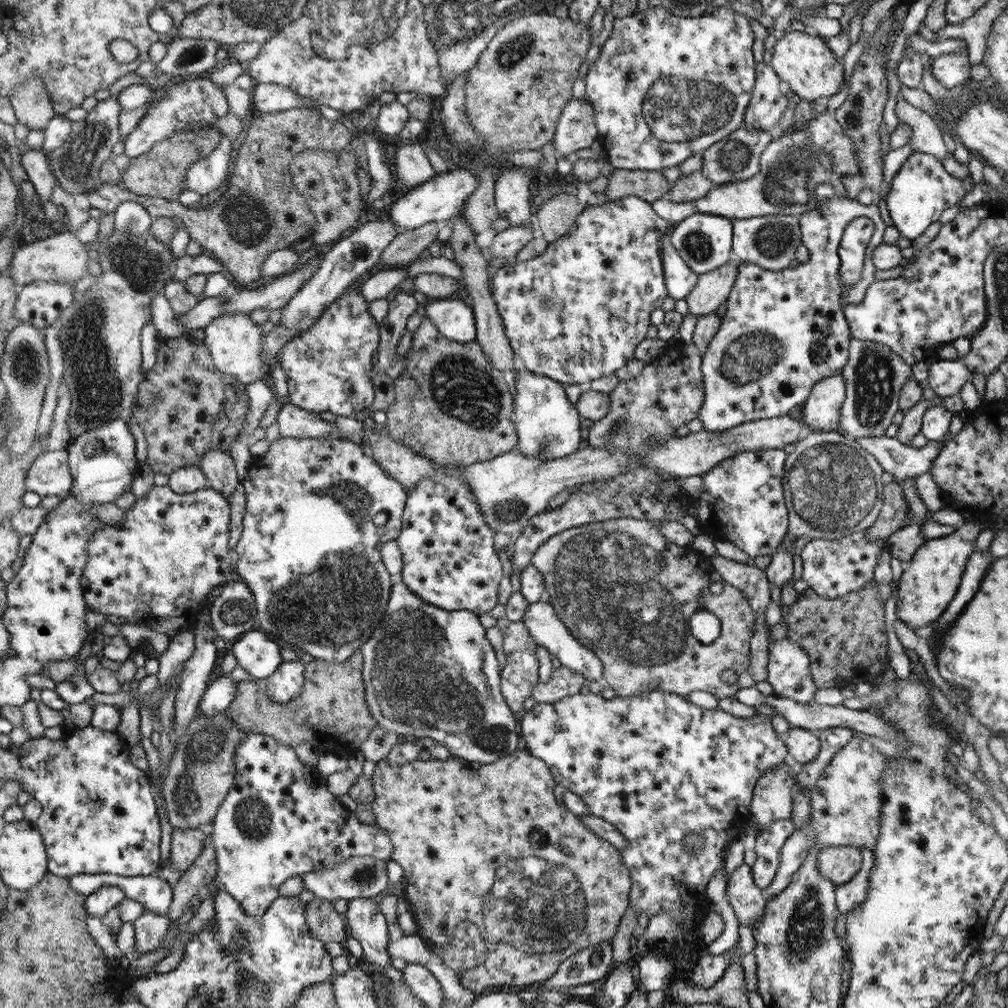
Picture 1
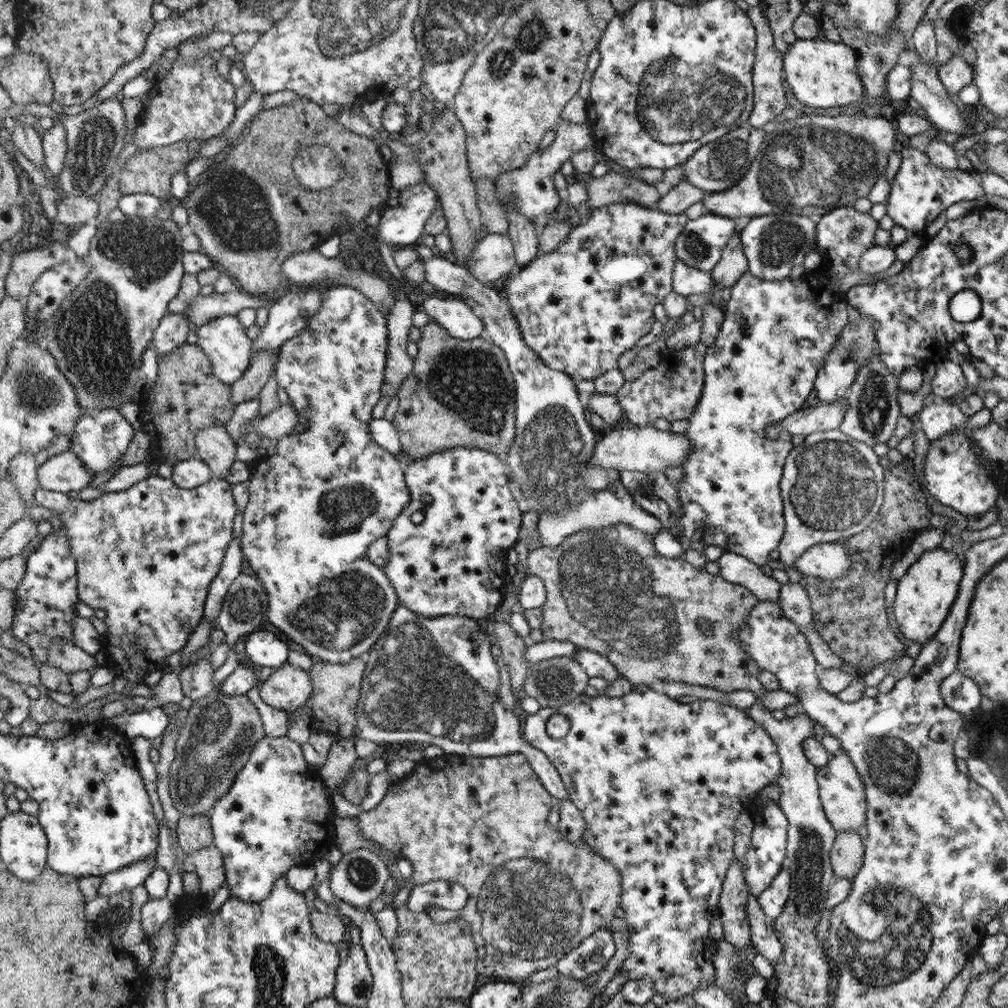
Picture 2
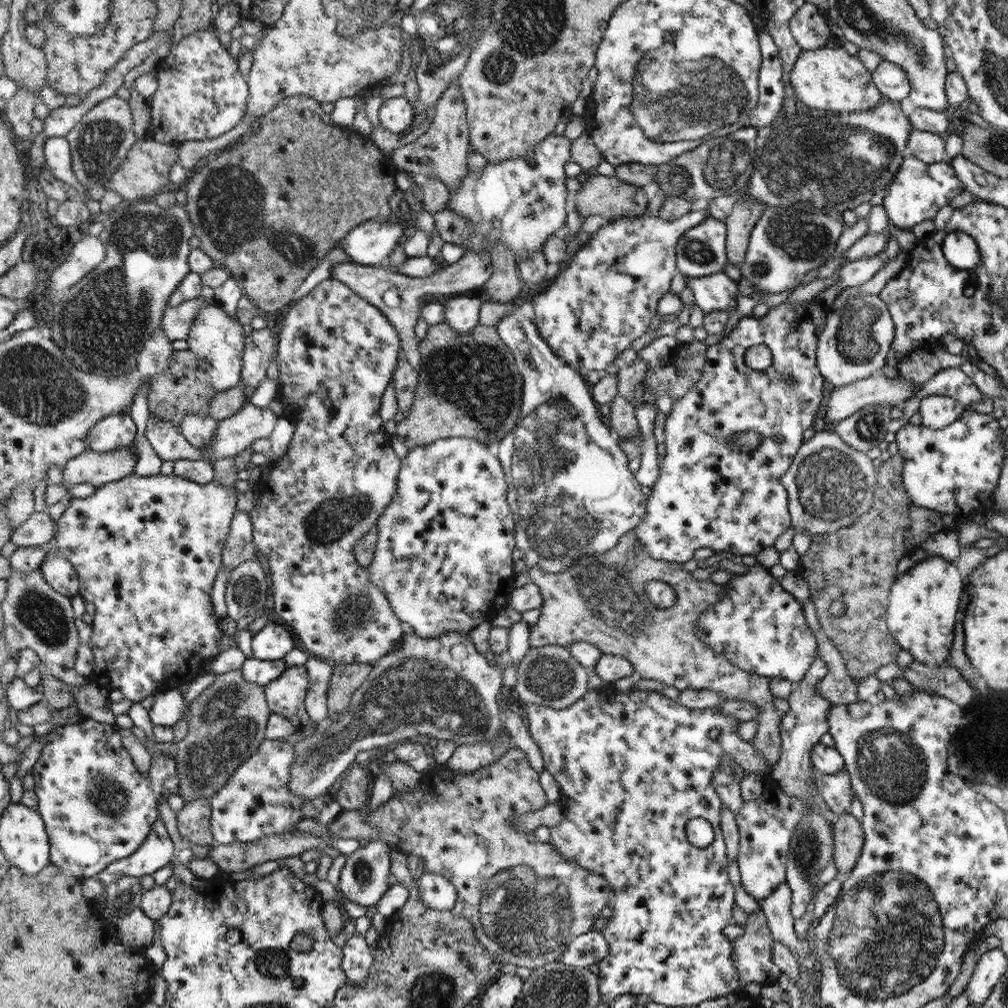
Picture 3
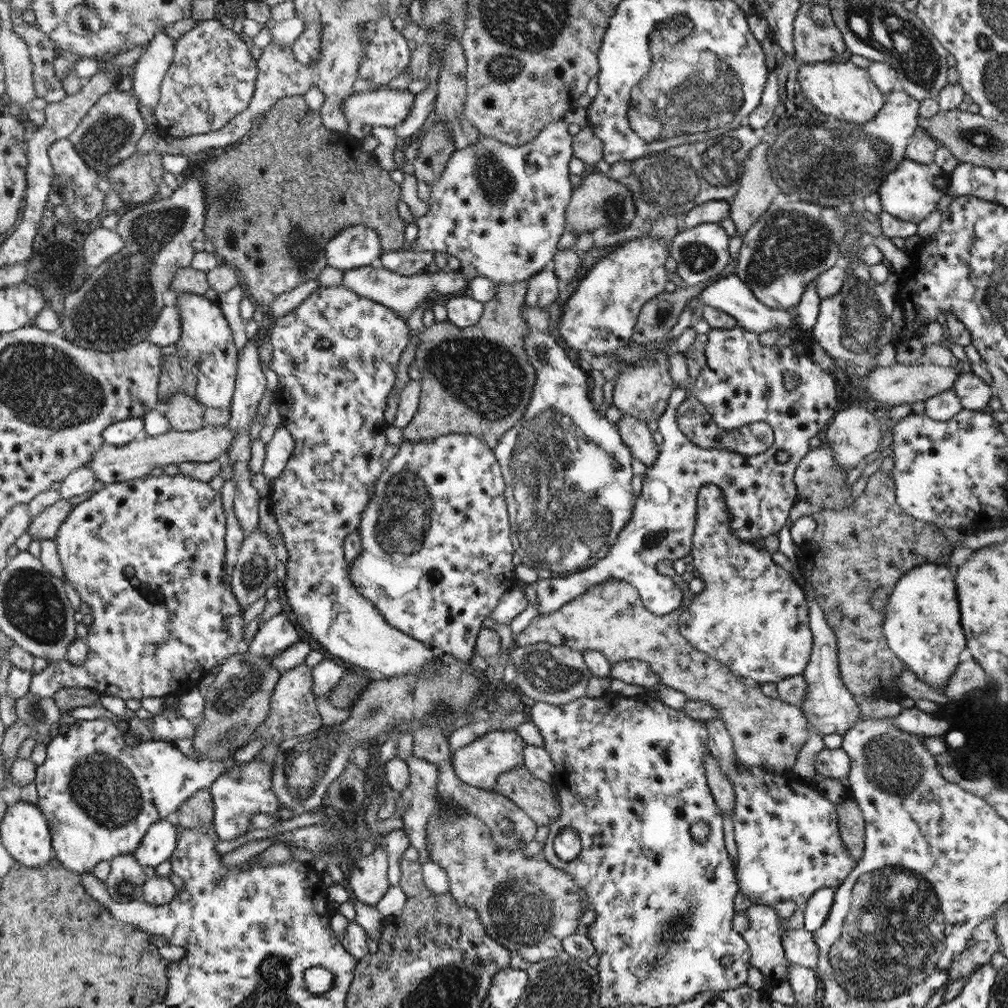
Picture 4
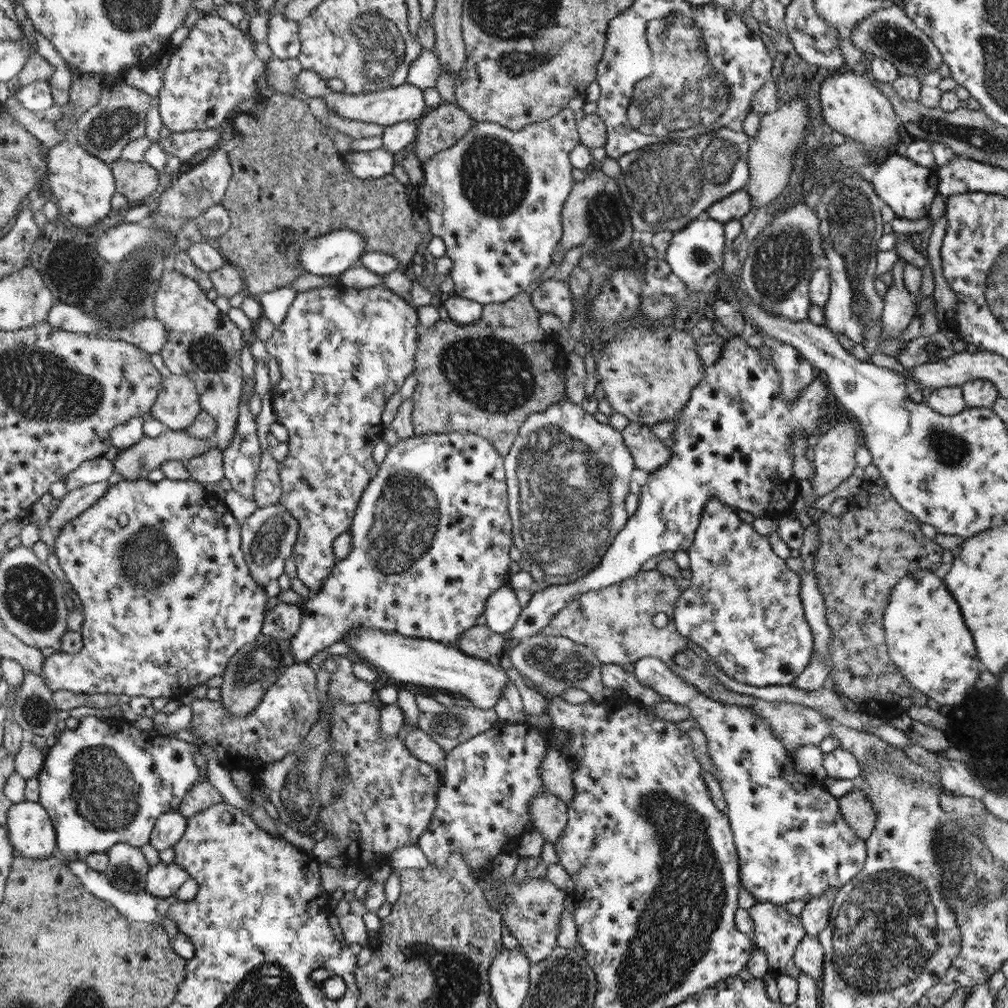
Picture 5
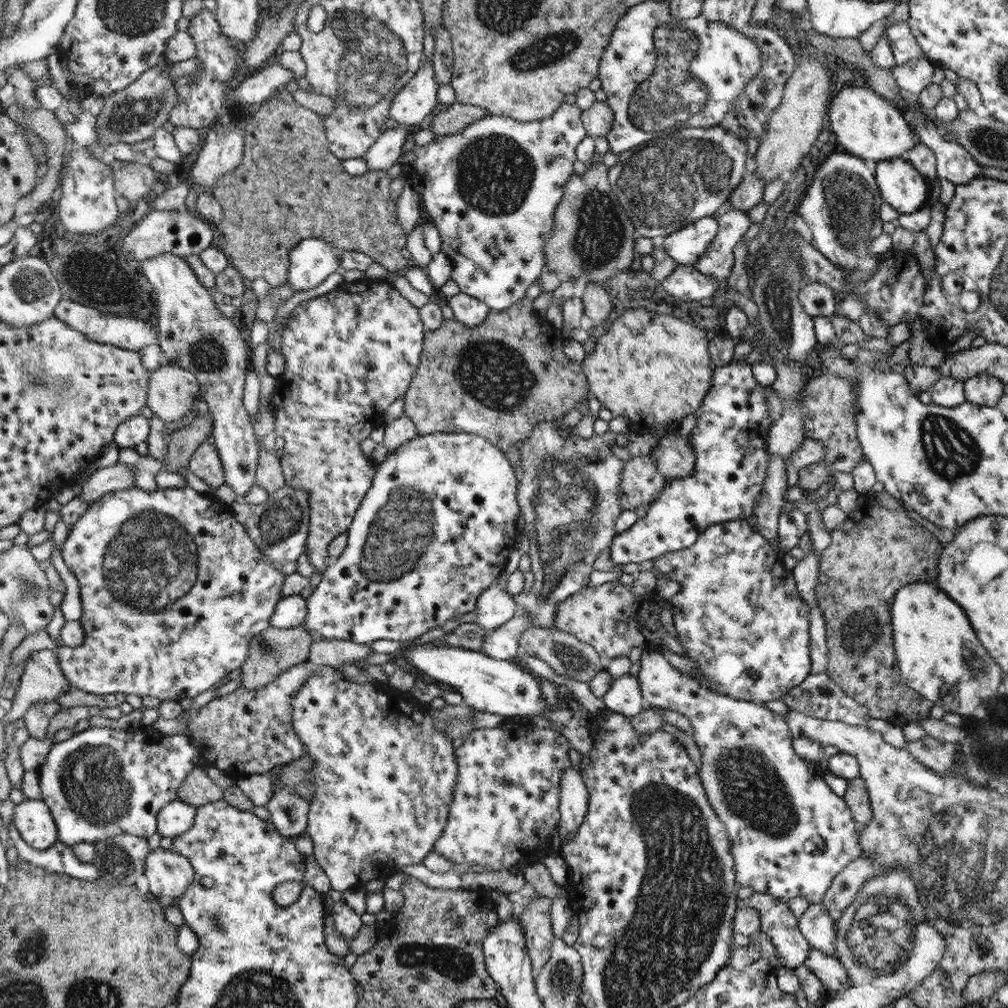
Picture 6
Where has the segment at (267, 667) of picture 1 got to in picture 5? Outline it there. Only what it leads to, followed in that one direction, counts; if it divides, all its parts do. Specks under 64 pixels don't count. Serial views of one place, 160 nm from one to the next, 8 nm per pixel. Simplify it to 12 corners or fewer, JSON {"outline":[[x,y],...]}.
{"outline":[[280,602],[267,611],[261,634],[289,640],[301,607]]}

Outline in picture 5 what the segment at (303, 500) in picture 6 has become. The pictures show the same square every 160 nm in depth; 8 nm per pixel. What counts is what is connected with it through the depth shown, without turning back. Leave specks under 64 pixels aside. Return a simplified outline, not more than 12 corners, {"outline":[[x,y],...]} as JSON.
{"outline":[[280,502],[257,509],[240,537],[248,569],[264,587],[284,572],[298,517]]}

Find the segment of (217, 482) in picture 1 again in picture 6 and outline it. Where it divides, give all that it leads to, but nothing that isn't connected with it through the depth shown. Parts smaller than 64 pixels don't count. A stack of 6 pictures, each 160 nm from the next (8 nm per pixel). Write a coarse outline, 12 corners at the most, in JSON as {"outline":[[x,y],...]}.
{"outline":[[164,361],[152,370],[147,406],[165,422],[190,412],[198,378]]}

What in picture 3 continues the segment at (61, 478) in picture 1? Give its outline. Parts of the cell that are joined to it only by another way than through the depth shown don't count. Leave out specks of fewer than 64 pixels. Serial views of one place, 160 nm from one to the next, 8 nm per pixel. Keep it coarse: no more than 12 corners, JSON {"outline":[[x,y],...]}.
{"outline":[[128,447],[88,450],[62,470],[66,488],[96,488],[134,475],[138,455]]}

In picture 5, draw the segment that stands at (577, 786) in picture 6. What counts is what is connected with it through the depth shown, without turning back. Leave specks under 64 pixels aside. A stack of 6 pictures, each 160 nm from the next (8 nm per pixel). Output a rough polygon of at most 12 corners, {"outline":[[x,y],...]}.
{"outline":[[557,748],[539,772],[546,790],[566,804],[575,796],[572,773]]}

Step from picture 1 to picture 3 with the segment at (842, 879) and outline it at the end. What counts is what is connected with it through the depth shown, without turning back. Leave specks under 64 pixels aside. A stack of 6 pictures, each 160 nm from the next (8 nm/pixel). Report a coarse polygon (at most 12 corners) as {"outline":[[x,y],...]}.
{"outline":[[850,812],[833,825],[834,862],[850,872],[864,844],[861,823]]}

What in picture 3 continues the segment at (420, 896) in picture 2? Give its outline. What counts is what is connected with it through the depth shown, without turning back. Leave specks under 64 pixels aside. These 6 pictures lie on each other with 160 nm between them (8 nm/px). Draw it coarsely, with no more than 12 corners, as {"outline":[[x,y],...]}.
{"outline":[[435,872],[420,877],[424,904],[453,910],[456,887]]}

